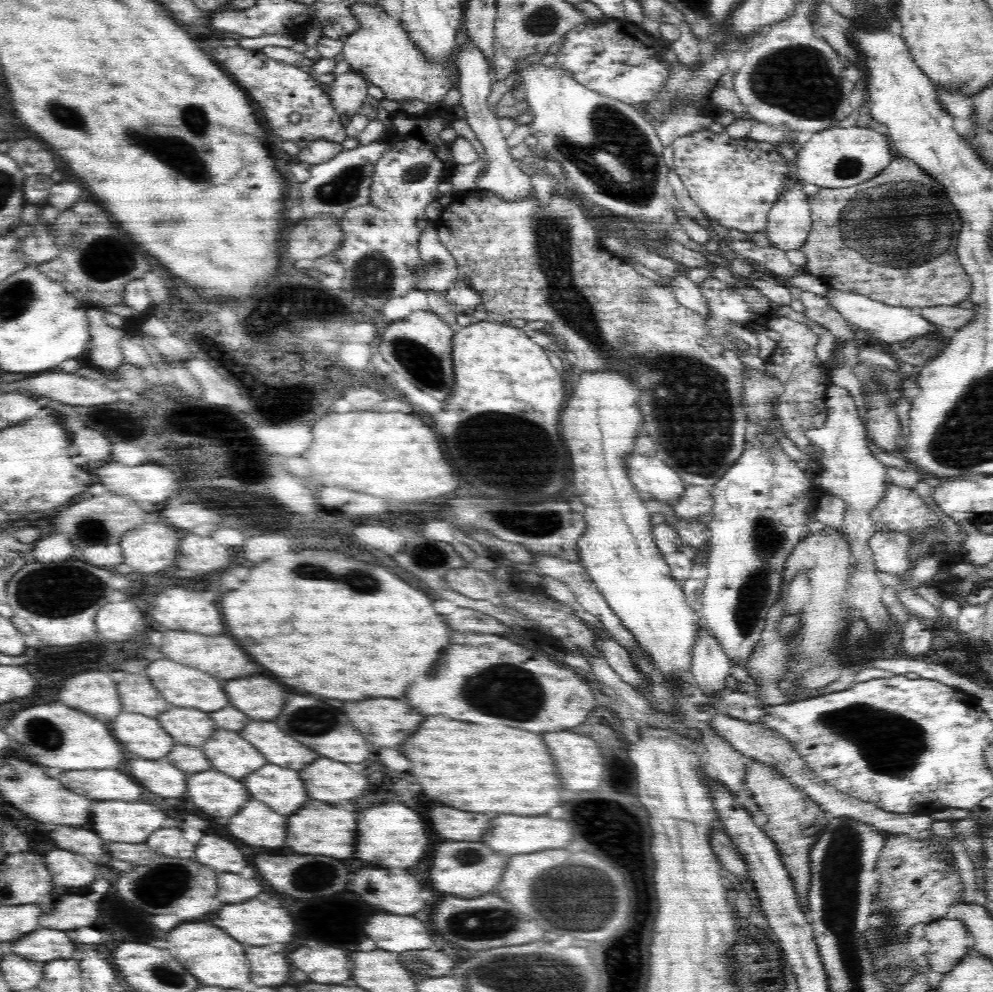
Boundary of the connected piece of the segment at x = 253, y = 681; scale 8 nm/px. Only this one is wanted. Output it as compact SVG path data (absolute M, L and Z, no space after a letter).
M266 676L238 678L224 684L230 704L256 720L272 720L288 700L286 688Z

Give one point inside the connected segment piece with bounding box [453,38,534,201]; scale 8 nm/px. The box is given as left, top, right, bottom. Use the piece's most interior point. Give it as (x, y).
(503, 178)

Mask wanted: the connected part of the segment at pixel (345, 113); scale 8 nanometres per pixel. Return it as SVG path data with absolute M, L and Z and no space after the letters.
M351 70L337 77L330 77L331 89L328 93L332 107L340 118L352 118L360 115L362 108L366 108L366 96L369 83L357 72Z

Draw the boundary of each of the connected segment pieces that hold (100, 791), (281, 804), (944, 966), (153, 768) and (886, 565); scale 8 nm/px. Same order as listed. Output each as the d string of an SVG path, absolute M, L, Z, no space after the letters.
M68 770L58 780L92 800L138 800L138 782L122 770Z
M266 764L258 772L246 776L244 784L258 800L268 802L278 814L292 814L308 800L298 772L274 764Z
M953 915L936 919L930 923L925 929L925 937L930 941L930 948L924 954L924 957L928 959L927 970L941 972L944 975L961 961L961 958L968 953L968 948L976 942L976 939L966 929L963 922L954 918Z
M132 760L128 774L132 774L134 780L138 780L150 792L164 798L178 798L186 792L188 774L166 760Z
M875 532L867 541L876 570L906 576L907 570L912 568L913 560L907 553L911 547L911 538L907 532Z

